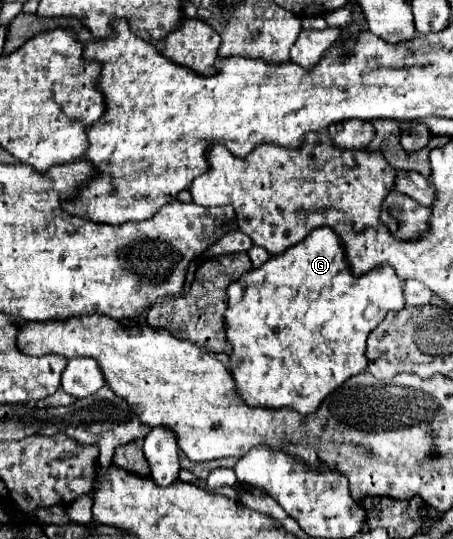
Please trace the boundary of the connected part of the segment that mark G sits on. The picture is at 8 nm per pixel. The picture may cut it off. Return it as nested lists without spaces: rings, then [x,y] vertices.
[[[316,228],[312,230],[300,244],[288,248],[284,254],[280,256],[270,256],[260,268],[254,268],[250,272],[246,272],[242,278],[238,278],[236,282],[232,282],[226,290],[228,296],[228,306],[224,312],[224,328],[226,328],[226,338],[232,344],[232,352],[228,356],[228,370],[232,372],[234,384],[236,384],[236,392],[240,392],[240,398],[246,404],[252,406],[262,406],[262,408],[294,408],[300,414],[310,414],[316,412],[316,408],[322,404],[322,400],[334,392],[338,386],[342,386],[350,376],[360,374],[366,370],[366,338],[368,334],[378,326],[378,322],[390,312],[390,310],[400,310],[404,308],[404,290],[402,290],[404,282],[396,276],[396,272],[390,266],[382,266],[376,268],[364,276],[354,276],[346,264],[344,258],[344,248],[338,240],[338,236],[328,230],[328,228]]]

